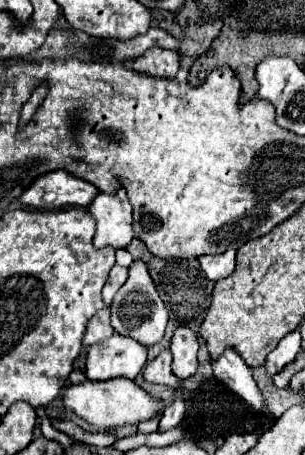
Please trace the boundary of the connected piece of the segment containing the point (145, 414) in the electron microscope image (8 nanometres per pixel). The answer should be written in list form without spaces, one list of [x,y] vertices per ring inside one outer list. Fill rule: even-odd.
[[[111,378],[105,382],[85,380],[83,384],[71,384],[63,394],[63,404],[65,408],[73,410],[77,416],[101,430],[115,430],[129,424],[137,426],[145,420],[161,416],[165,410],[165,402],[161,398],[157,398],[151,392],[145,392],[129,378]]]

